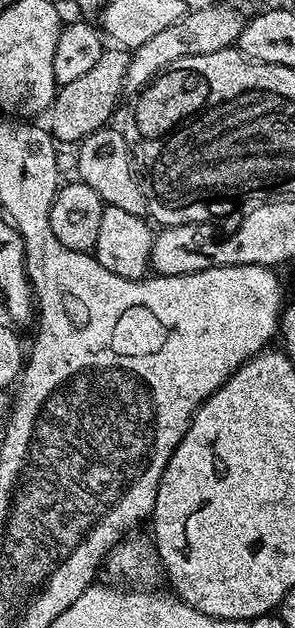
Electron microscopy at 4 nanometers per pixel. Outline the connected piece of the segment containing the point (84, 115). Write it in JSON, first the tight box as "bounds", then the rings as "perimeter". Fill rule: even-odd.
{"bounds":[42,48,131,144],"perimeter":[[[106,48],[102,56],[98,56],[98,64],[90,68],[78,80],[70,80],[70,84],[60,86],[54,99],[42,115],[45,130],[60,144],[73,142],[79,144],[86,136],[90,136],[95,130],[105,129],[116,110],[116,101],[120,94],[125,93],[124,81],[126,80],[126,68],[130,68],[131,53],[124,48]]]}

